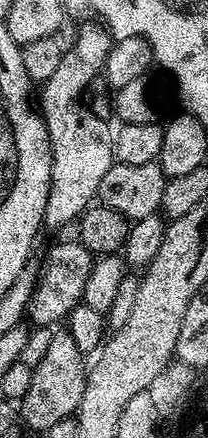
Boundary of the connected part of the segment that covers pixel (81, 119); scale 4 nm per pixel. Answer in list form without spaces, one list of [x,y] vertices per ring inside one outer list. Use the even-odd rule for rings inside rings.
[[[90,21],[78,31],[74,44],[69,44],[68,50],[63,54],[56,73],[48,77],[48,81],[41,84],[42,107],[40,114],[42,124],[46,126],[47,137],[50,139],[50,183],[47,193],[47,201],[43,207],[41,222],[47,227],[62,227],[65,223],[73,224],[83,211],[98,199],[100,181],[104,181],[104,173],[112,169],[114,162],[114,141],[112,127],[109,127],[98,115],[93,115],[78,98],[86,91],[86,86],[94,78],[103,74],[105,59],[108,57],[112,36],[105,26],[98,21]]]

